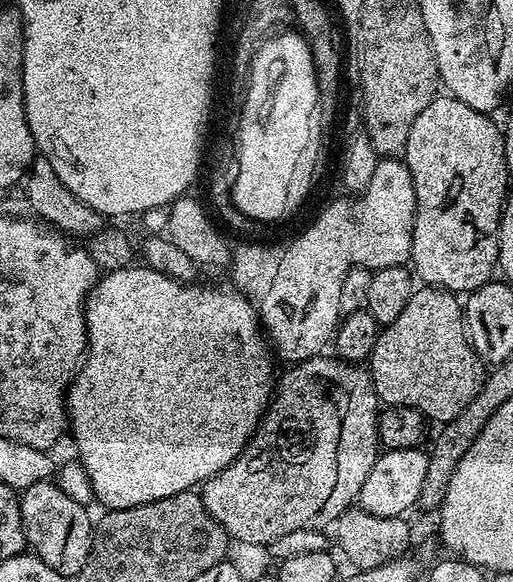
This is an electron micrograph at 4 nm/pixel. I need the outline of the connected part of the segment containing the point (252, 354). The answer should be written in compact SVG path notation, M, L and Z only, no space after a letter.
M131 267L124 270L114 270L105 272L103 276L96 282L96 286L92 288L88 294L88 301L84 304L84 318L86 319L86 327L88 328L88 356L84 358L84 364L80 366L80 371L72 384L68 387L68 395L66 398L66 408L68 411L68 423L70 426L70 437L76 440L76 453L81 467L86 471L89 481L93 487L93 495L97 502L104 504L103 507L108 511L123 511L133 509L139 505L145 505L151 501L161 501L167 497L173 497L179 493L187 493L195 490L197 487L203 486L205 481L218 475L230 467L236 459L240 457L244 449L248 446L252 436L255 435L257 427L268 411L269 404L274 396L274 380L272 381L272 361L274 362L274 354L270 348L269 342L266 340L265 334L262 332L262 326L259 317L252 314L252 309L248 309L248 305L244 305L244 301L240 301L240 297L236 297L236 293L208 293L208 289L196 289L188 283L181 283L170 279L166 275L162 275L158 271L147 267Z

